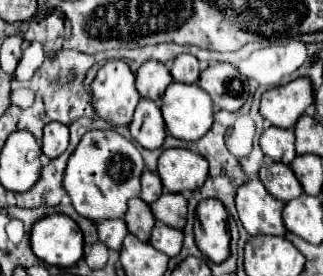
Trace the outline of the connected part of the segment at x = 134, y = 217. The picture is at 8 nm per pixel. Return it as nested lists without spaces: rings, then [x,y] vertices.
[[[130,199],[130,205],[128,205],[128,211],[126,211],[126,217],[124,217],[130,233],[134,233],[140,241],[148,241],[150,239],[150,233],[152,233],[152,227],[156,223],[154,215],[152,215],[152,209],[148,203],[144,203],[142,199]]]

